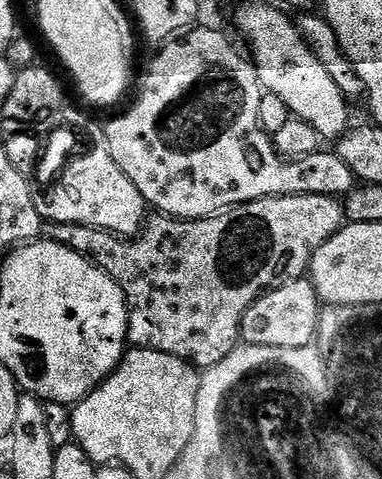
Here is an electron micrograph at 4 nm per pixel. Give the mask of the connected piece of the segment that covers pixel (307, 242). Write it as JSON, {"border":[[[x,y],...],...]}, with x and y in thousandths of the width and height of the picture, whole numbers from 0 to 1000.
{"border":[[[733,405],[728,413],[675,413],[660,422],[634,422],[626,430],[610,430],[563,449],[560,455],[445,455],[440,447],[398,445],[377,461],[372,480],[340,501],[314,497],[306,489],[285,489],[275,480],[249,480],[238,472],[160,472],[141,474],[141,503],[168,505],[204,530],[223,530],[249,553],[296,582],[317,601],[317,610],[332,628],[332,712],[346,724],[369,731],[408,731],[442,743],[479,747],[513,768],[539,768],[579,760],[599,735],[628,720],[636,693],[636,662],[647,645],[670,630],[683,616],[702,605],[746,589],[762,589],[772,580],[791,580],[806,570],[814,537],[825,532],[825,520],[851,509],[903,470],[898,422],[887,413],[864,413],[848,405]]]}

